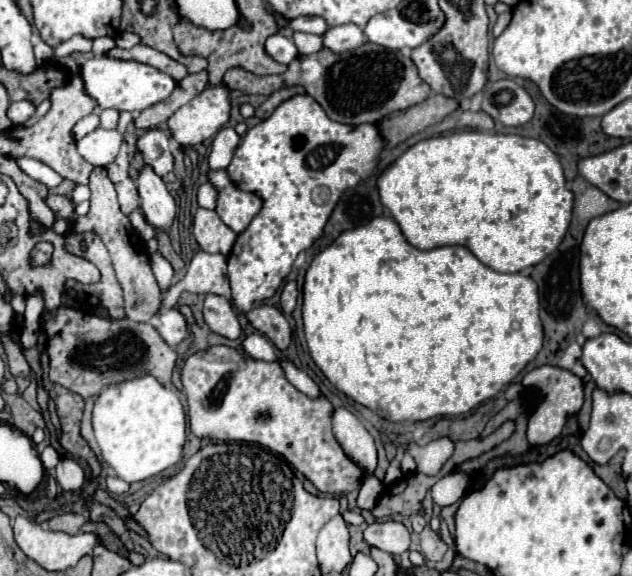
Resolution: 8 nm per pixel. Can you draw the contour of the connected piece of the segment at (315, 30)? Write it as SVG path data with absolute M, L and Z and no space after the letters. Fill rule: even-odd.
M300 16L300 18L294 18L288 22L288 26L292 30L300 30L300 32L310 32L310 34L322 34L328 26L322 18L318 16Z

